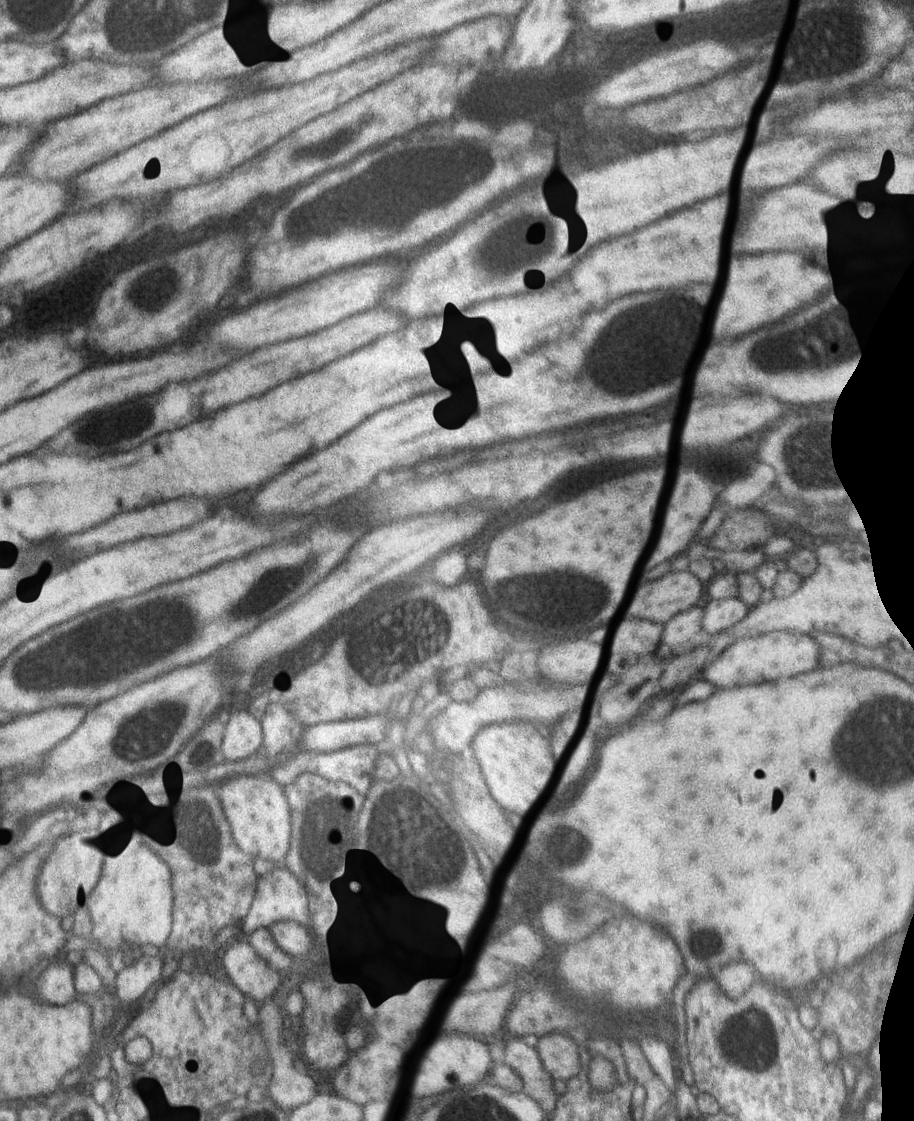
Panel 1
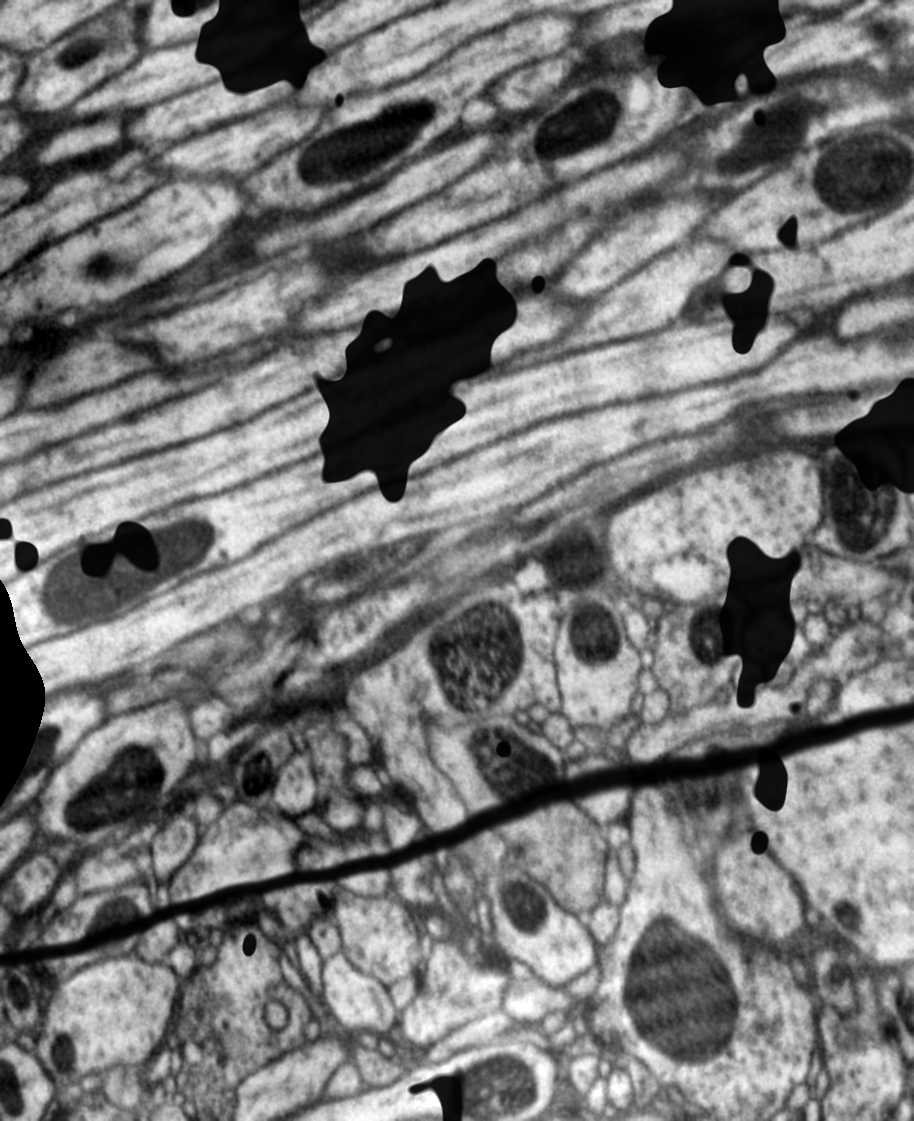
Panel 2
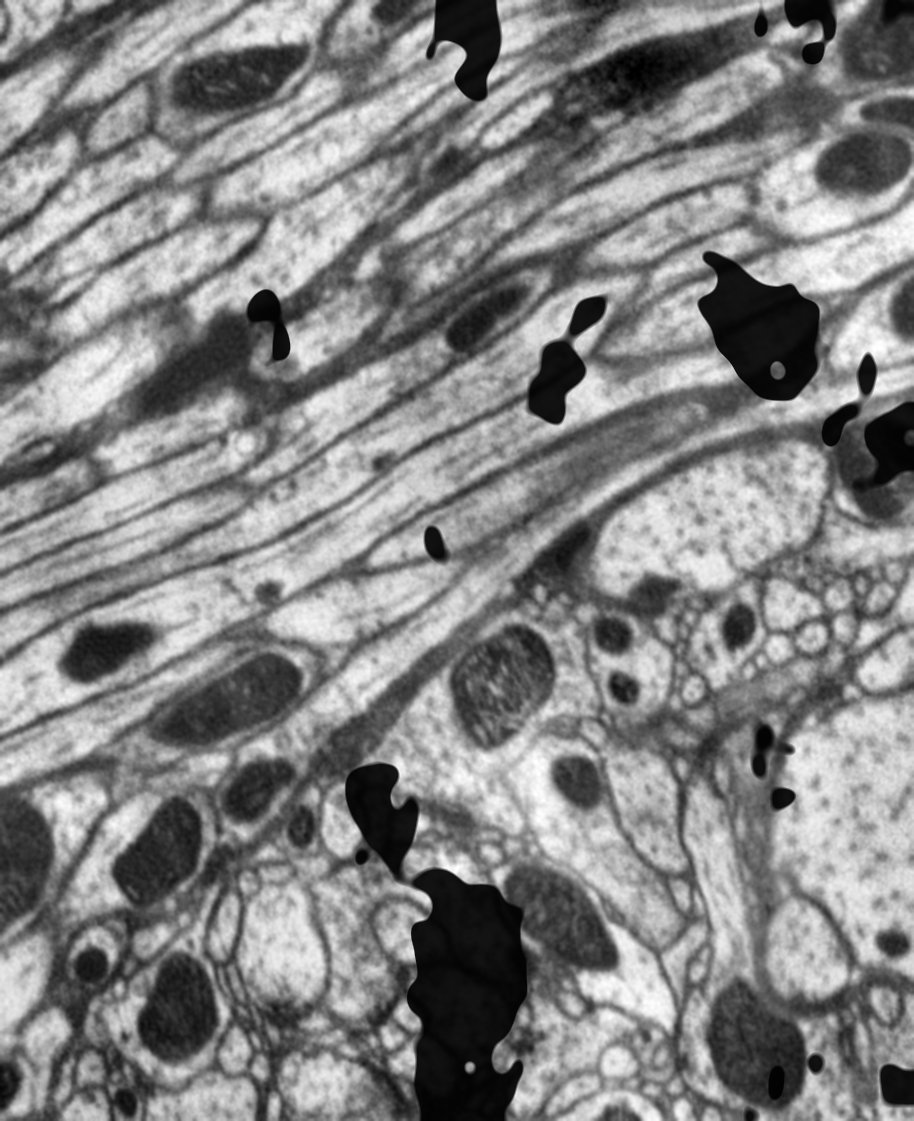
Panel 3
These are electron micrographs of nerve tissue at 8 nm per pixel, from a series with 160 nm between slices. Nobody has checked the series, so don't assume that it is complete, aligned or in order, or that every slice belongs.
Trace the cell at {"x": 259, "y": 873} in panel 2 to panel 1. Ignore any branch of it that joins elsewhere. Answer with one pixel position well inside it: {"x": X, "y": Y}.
{"x": 133, "y": 901}

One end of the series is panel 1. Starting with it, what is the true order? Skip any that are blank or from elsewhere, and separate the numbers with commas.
1, 3, 2

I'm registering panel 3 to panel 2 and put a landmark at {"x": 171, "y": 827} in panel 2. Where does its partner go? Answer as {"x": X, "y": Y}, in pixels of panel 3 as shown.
{"x": 218, "y": 883}

